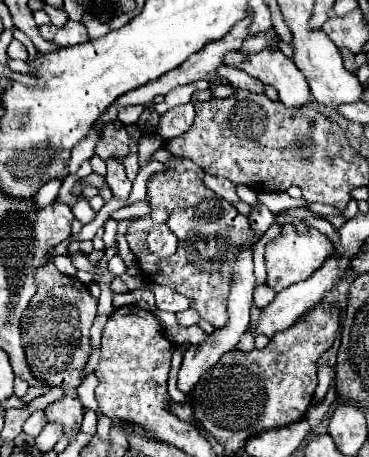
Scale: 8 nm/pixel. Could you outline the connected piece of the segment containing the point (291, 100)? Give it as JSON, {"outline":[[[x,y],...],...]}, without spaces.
{"outline":[[[264,49],[260,53],[246,55],[244,59],[240,51],[226,53],[226,65],[244,69],[248,75],[260,79],[264,85],[274,87],[286,107],[304,107],[312,101],[306,77],[300,73],[292,59],[284,57],[280,49]]]}

